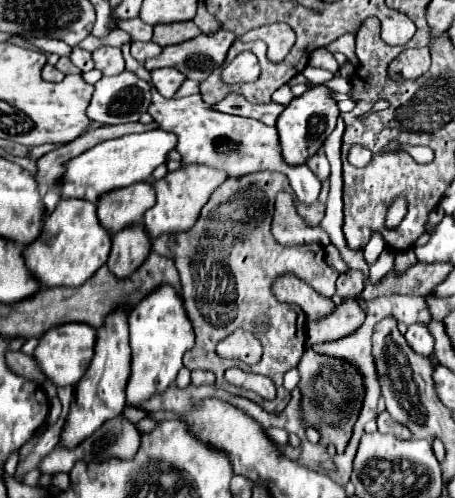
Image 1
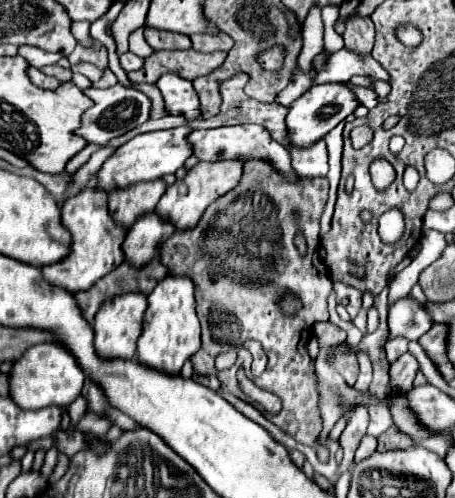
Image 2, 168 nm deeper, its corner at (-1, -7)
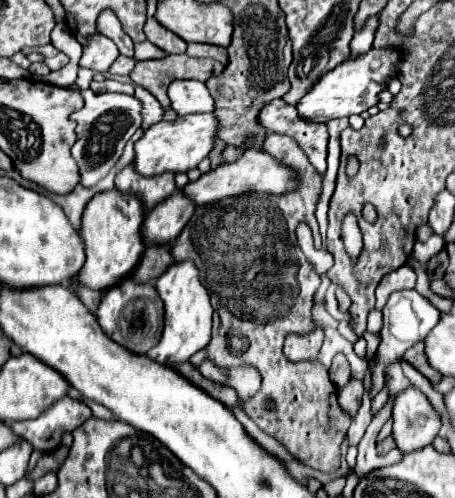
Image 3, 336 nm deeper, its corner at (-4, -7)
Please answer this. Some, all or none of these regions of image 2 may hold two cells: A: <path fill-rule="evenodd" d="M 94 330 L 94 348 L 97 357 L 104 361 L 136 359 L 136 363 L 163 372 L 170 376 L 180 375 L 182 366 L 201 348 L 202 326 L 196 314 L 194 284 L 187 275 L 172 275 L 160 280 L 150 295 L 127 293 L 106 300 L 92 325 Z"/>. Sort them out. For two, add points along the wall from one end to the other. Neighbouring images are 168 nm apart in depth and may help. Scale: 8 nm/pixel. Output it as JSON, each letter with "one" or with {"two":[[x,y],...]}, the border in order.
{"A":{"two":[[147,295],[147,305],[143,312],[141,330],[135,342],[135,357]]}}

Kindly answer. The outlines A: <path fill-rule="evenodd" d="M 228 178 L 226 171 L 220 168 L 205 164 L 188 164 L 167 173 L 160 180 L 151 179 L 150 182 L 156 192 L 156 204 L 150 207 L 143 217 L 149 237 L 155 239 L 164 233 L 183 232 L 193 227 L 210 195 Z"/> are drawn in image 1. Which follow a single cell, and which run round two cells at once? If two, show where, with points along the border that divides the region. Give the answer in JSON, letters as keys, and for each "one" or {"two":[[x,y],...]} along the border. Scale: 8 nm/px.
{"A":"one"}

